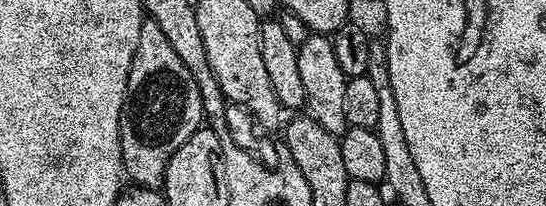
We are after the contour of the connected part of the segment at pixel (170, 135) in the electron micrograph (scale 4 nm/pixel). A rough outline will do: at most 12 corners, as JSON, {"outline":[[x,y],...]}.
{"outline":[[151,20],[120,117],[124,173],[164,185],[205,121],[198,84]]}

